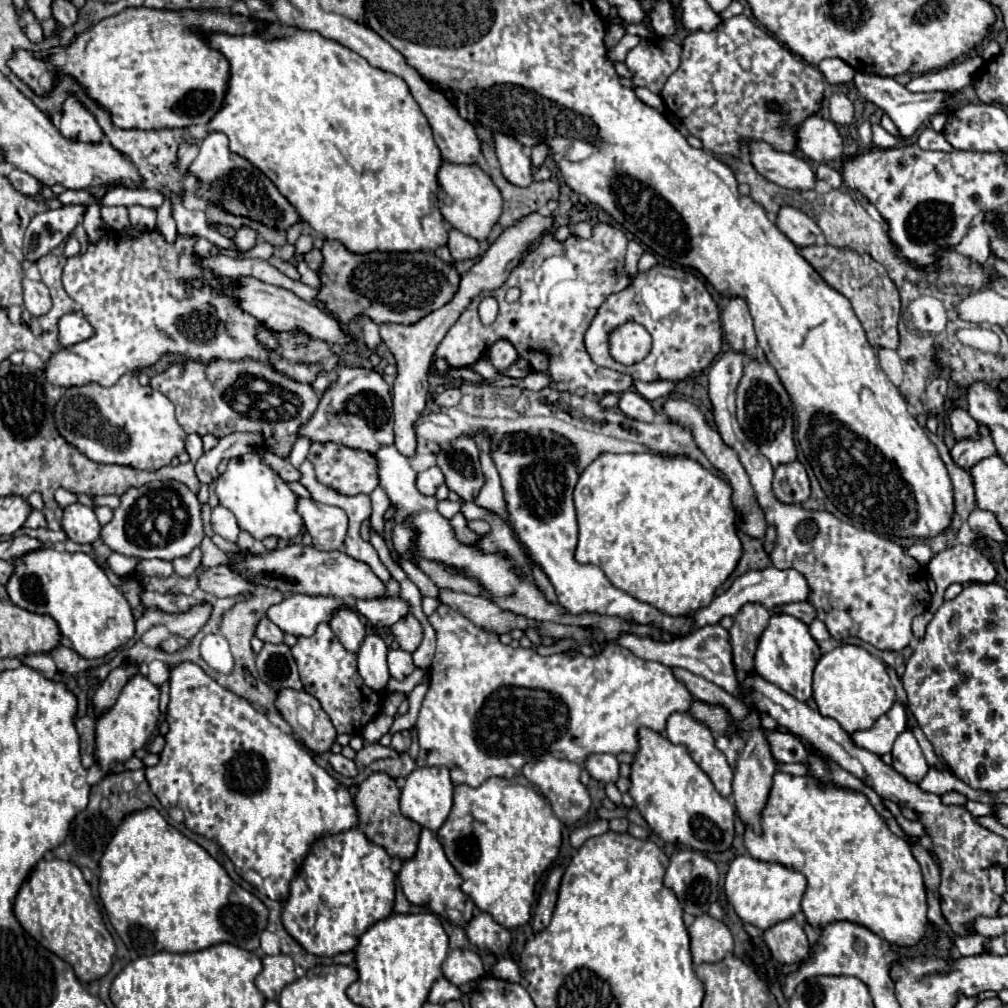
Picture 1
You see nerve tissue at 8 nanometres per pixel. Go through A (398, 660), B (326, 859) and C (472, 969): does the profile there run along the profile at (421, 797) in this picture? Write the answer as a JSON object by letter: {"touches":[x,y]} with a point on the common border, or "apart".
{"A":"apart","B":"apart","C":"apart"}

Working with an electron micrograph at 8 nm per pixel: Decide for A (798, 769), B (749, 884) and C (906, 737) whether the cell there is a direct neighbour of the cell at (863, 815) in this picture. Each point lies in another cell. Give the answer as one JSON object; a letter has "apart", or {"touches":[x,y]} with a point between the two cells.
{"A":{"touches":[792,775]},"B":{"touches":[785,867]},"C":"apart"}

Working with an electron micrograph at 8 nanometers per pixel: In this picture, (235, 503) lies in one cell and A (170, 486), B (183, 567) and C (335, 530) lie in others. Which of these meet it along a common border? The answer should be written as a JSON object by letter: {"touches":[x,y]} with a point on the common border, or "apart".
{"A":"apart","B":"apart","C":{"touches":[299,514]}}

